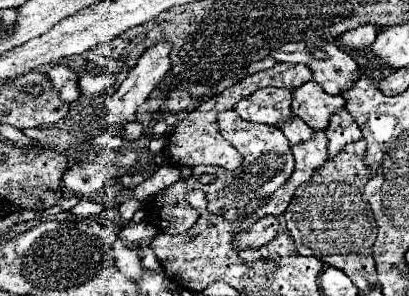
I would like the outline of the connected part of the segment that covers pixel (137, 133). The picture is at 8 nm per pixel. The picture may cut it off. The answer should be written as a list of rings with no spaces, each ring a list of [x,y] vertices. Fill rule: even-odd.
[[[127,122],[127,126],[123,126],[121,130],[117,130],[117,134],[123,136],[125,140],[129,140],[129,142],[139,140],[141,138],[141,132],[143,132],[143,128],[141,128],[139,122]]]

